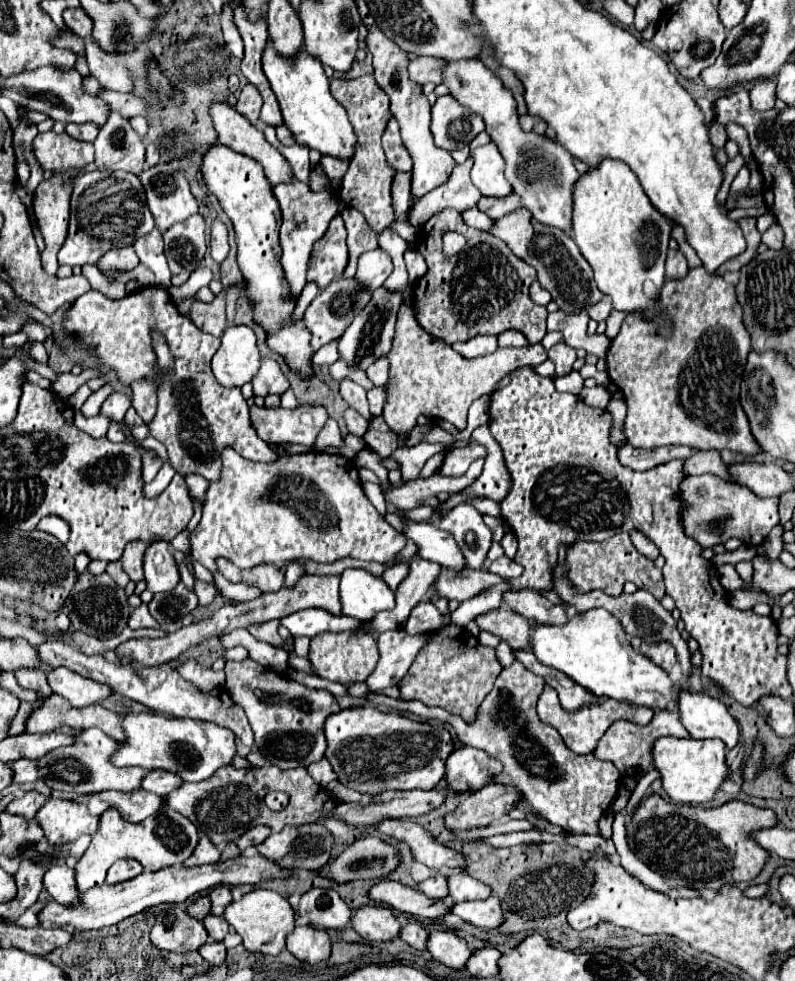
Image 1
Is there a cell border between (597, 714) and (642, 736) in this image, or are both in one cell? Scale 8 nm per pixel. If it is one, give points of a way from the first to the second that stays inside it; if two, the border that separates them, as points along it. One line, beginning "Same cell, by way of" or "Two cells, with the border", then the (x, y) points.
Two cells, with the border (592, 754), (598, 741), (612, 723), (628, 720), (631, 721), (631, 724), (644, 726), (654, 718), (656, 709)

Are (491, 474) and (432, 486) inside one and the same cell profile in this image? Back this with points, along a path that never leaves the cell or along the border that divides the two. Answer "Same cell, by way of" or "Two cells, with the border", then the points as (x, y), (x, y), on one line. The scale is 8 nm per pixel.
Two cells, with the border (449, 494), (463, 491), (474, 483), (480, 476), (482, 469), (484, 469), (486, 460), (483, 456)

